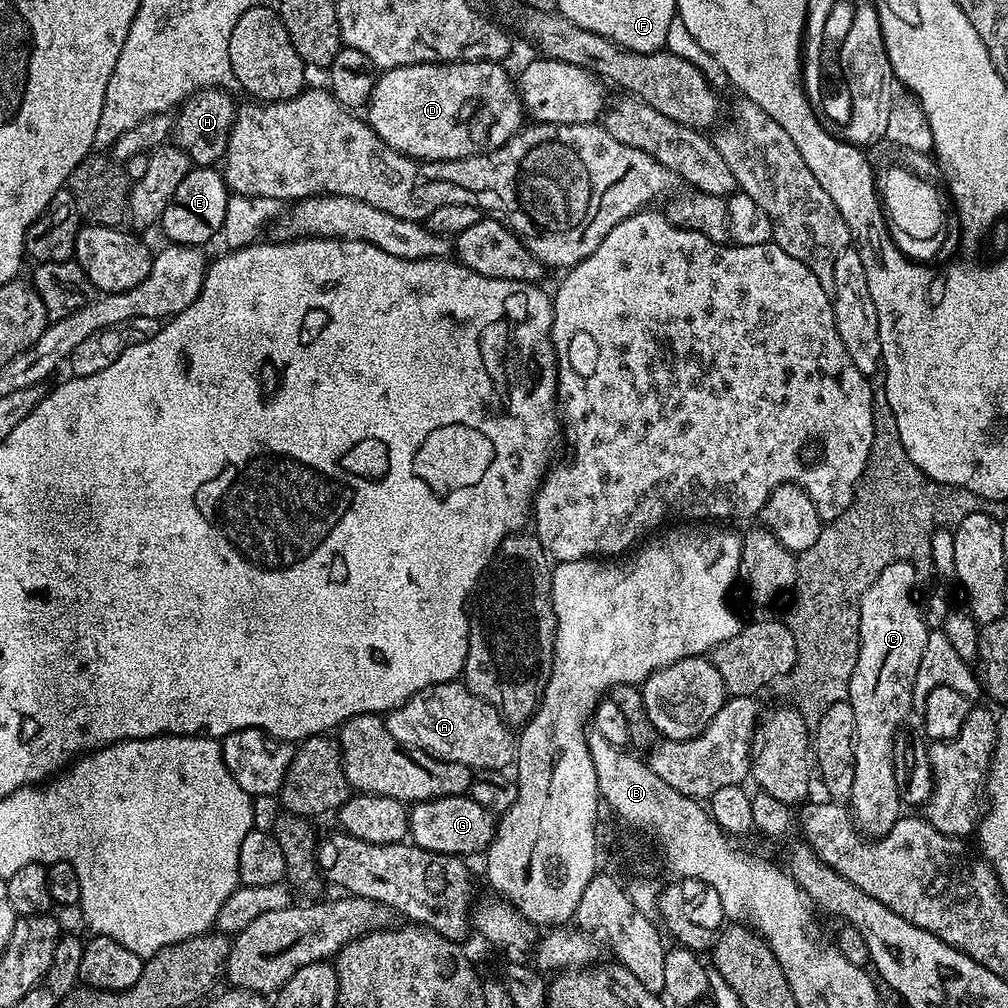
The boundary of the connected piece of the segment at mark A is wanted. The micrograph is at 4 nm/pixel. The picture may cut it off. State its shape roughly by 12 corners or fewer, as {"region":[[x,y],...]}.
{"region":[[435,684],[387,713],[409,748],[507,769],[518,740],[483,695]]}

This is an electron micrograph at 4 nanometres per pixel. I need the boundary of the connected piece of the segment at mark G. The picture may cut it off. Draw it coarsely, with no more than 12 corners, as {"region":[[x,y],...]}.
{"region":[[468,794],[411,805],[422,850],[483,853],[497,821]]}

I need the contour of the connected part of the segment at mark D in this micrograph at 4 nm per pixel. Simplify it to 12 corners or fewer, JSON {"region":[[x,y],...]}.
{"region":[[495,60],[375,77],[367,122],[415,160],[498,150],[526,120]]}

